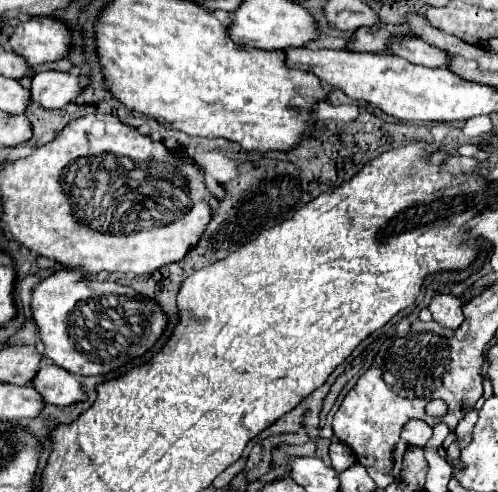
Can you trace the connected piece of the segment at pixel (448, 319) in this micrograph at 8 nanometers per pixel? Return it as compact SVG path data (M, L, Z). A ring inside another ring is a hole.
M435 294L433 302L429 306L433 320L441 324L443 328L459 328L463 322L463 312L461 312L461 300L451 294Z

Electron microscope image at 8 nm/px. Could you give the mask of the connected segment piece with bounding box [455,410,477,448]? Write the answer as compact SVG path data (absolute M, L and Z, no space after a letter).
M473 410L473 412L469 412L469 414L459 422L459 426L457 426L457 430L455 430L455 438L459 440L459 444L463 444L463 448L469 446L469 442L471 442L471 434L473 434L475 422L477 422L477 412Z

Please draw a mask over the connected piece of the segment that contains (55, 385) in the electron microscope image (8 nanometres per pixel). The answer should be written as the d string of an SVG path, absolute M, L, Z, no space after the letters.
M45 366L37 372L35 390L41 392L47 404L55 406L69 406L75 402L85 402L87 394L79 382L79 378L71 372L65 372L55 366Z

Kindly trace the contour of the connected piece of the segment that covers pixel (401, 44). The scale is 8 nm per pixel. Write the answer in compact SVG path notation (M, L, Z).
M421 38L395 40L391 52L409 60L411 64L419 64L419 66L427 66L427 68L449 66L449 52L431 46L431 44L423 42Z

